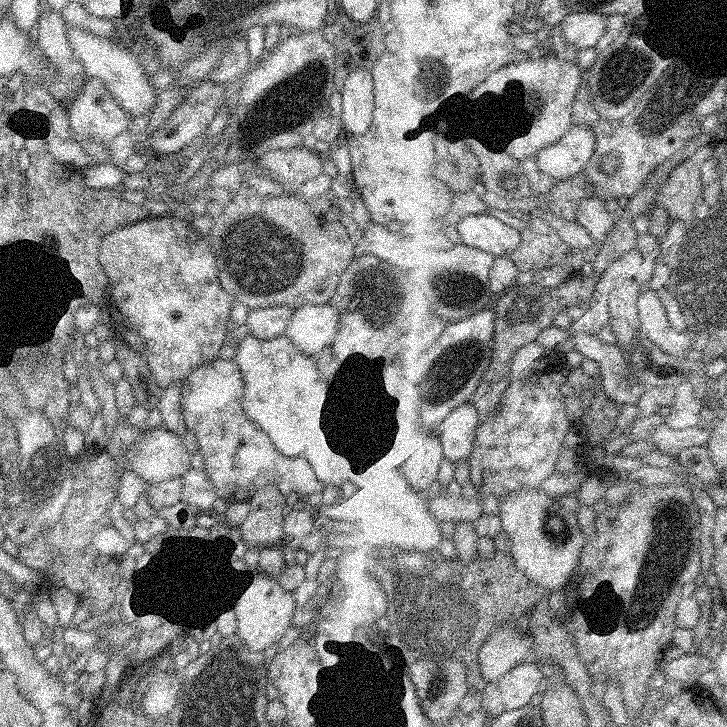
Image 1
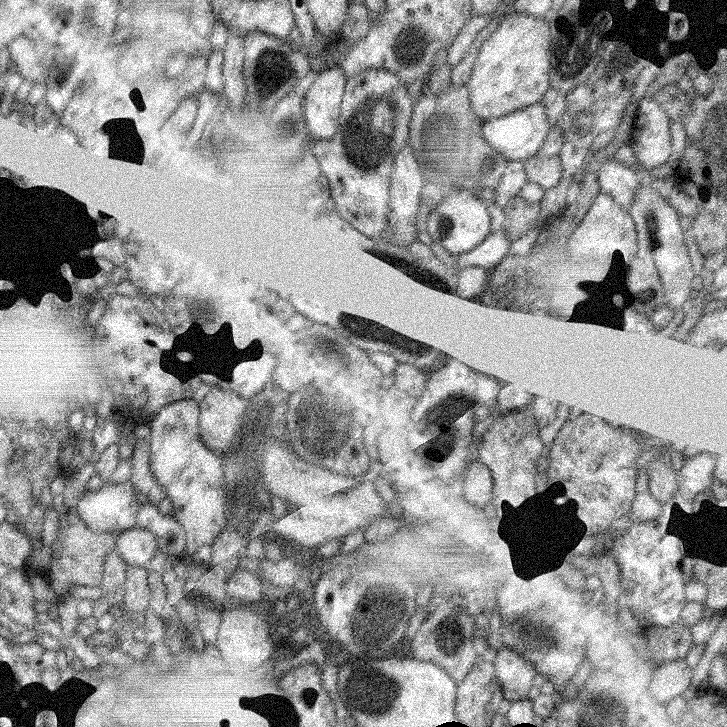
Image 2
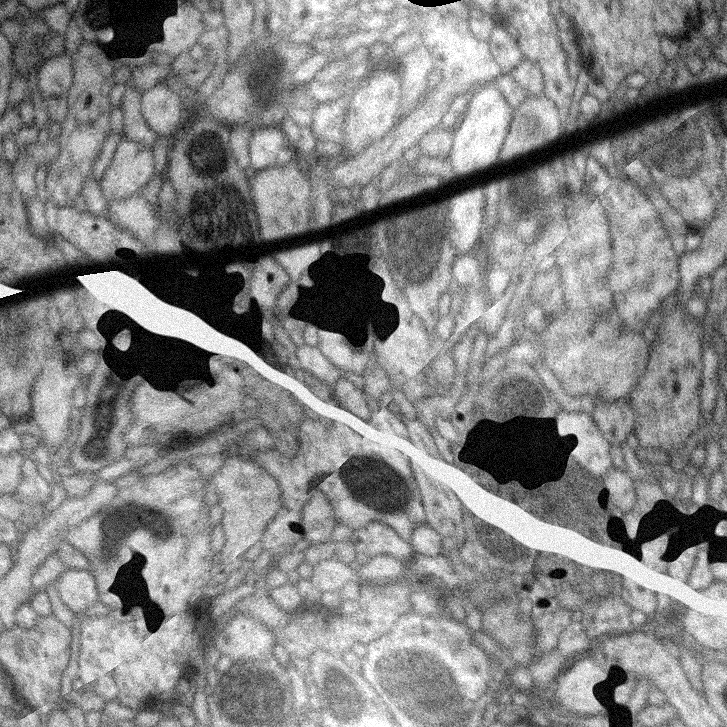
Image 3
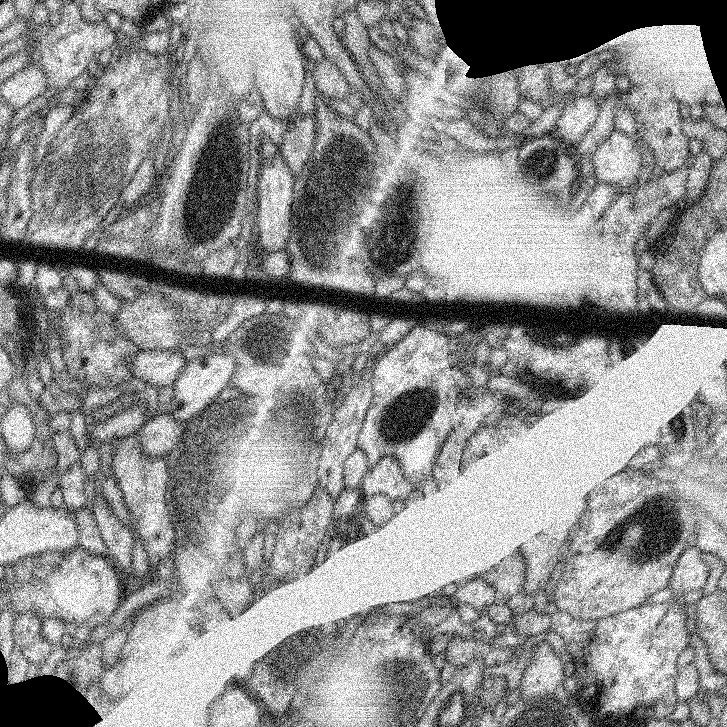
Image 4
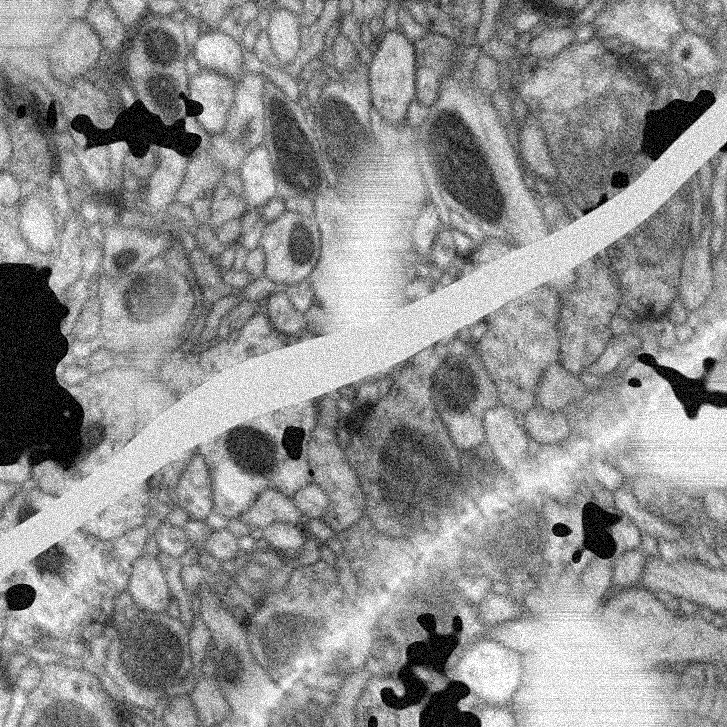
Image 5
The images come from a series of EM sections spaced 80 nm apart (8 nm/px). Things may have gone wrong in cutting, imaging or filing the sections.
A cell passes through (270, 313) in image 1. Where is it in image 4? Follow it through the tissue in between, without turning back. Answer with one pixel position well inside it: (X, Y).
(159, 368)

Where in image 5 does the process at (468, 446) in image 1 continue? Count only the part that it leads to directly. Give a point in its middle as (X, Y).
(195, 496)

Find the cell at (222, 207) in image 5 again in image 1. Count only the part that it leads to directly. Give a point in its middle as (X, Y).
(592, 217)

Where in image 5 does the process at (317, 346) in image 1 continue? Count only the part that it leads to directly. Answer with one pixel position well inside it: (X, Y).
(508, 443)

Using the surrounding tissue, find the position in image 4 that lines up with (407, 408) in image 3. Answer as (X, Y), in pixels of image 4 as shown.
(373, 350)

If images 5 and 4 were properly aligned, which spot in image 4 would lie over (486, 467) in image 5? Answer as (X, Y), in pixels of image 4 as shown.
(224, 406)

